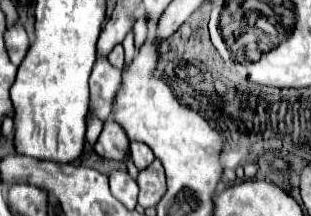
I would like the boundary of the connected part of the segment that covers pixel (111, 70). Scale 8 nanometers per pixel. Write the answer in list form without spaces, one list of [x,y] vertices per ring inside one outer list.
[[[97,54],[91,78],[89,78],[89,112],[87,120],[91,116],[99,120],[107,120],[113,108],[113,98],[117,94],[117,88],[121,86],[121,70],[111,66],[105,56]]]

